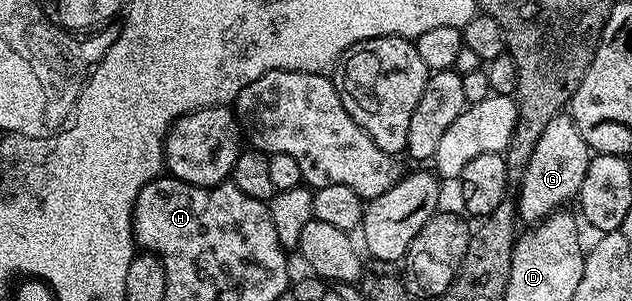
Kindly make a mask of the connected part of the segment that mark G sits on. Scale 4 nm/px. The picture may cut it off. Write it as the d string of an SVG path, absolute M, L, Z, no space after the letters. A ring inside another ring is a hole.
M562 111L547 123L543 135L539 135L539 143L535 143L535 151L531 151L531 159L523 171L519 182L515 204L517 216L522 222L536 223L560 210L569 200L576 198L583 187L583 175L587 175L587 167L591 150L588 143L579 135L579 127L575 127L575 119L568 112Z

